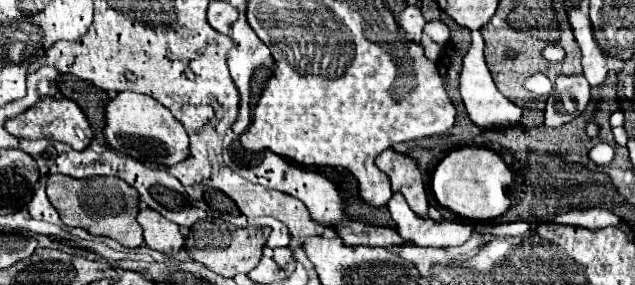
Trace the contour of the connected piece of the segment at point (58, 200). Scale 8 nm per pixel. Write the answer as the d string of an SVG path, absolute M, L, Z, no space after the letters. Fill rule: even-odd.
M52 174L46 186L48 200L58 210L66 226L78 226L94 236L108 236L118 240L126 248L142 246L142 226L138 226L138 204L140 194L136 188L116 176L94 176L94 178L70 178L66 174Z

